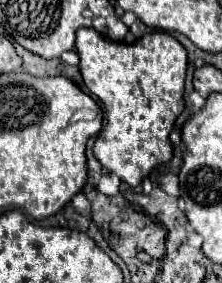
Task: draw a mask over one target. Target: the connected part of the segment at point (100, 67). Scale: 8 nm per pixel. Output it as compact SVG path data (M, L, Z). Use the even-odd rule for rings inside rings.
M80 28L76 52L86 88L100 98L106 110L106 124L94 142L94 156L106 170L136 188L158 166L172 160L170 132L186 108L186 50L166 32L146 34L128 46L126 42L112 42L92 28Z

